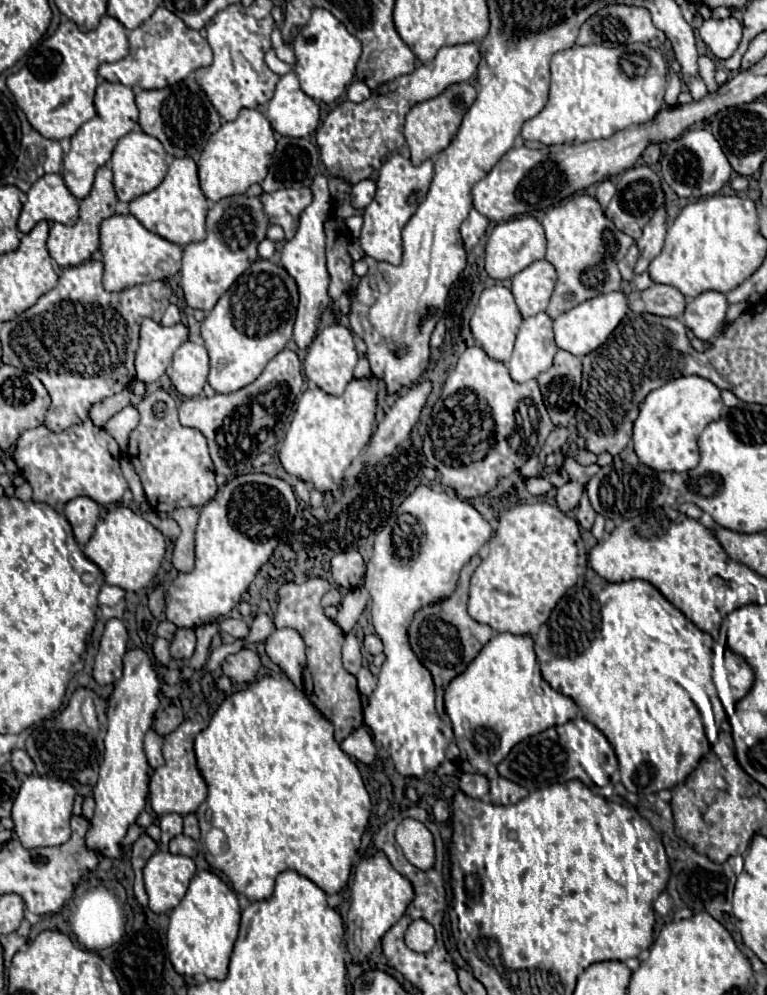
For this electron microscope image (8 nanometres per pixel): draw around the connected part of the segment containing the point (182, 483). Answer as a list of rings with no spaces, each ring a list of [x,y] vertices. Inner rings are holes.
[[[159,389],[141,401],[137,411],[141,413],[141,421],[133,433],[133,441],[139,447],[139,455],[133,459],[133,465],[141,477],[151,509],[171,513],[177,507],[203,507],[207,501],[211,501],[211,497],[217,493],[217,483],[207,441],[201,431],[179,425],[175,399]],[[159,401],[165,403],[165,415],[161,419],[157,419],[153,413],[153,405]]]

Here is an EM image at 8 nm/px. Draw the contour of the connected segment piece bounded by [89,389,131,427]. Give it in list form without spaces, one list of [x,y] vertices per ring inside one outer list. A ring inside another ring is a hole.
[[[123,389],[121,393],[117,393],[117,395],[113,395],[113,397],[109,397],[109,399],[103,399],[103,401],[99,401],[99,403],[95,403],[93,407],[91,407],[91,419],[93,419],[93,423],[97,425],[97,427],[105,427],[105,423],[115,415],[115,413],[119,413],[121,409],[125,409],[127,405],[131,405],[131,401],[129,401],[129,391],[127,389]]]

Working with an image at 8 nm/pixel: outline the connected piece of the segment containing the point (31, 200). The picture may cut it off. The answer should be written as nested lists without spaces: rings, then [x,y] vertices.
[[[53,173],[39,177],[31,185],[17,227],[21,233],[29,233],[39,221],[75,225],[77,219],[79,219],[79,201],[67,189],[63,177]]]

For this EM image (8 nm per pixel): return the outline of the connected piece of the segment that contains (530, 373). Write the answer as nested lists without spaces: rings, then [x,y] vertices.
[[[539,313],[523,321],[517,333],[513,357],[509,361],[509,373],[513,381],[525,383],[551,367],[557,351],[551,325],[553,321],[547,313]]]

